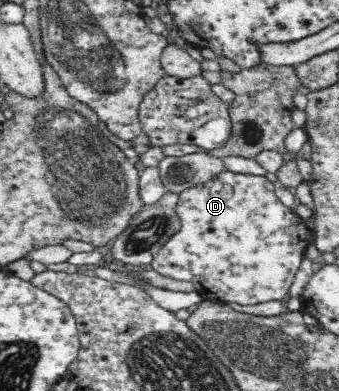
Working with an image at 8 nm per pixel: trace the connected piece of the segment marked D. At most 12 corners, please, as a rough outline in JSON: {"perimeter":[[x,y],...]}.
{"perimeter":[[265,176],[179,192],[150,262],[206,301],[279,301],[311,244]]}

